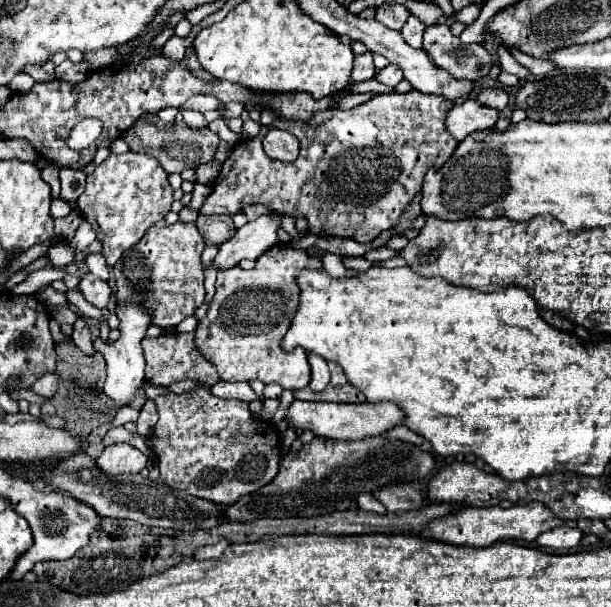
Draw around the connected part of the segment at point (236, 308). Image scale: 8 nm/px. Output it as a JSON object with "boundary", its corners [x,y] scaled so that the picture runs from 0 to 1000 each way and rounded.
{"boundary":[[[457,400],[437,410],[411,446],[381,440],[355,450],[355,483],[342,499],[339,519],[326,529],[319,565],[339,595],[355,605],[365,628],[450,628],[463,641],[496,641],[506,634],[509,614],[499,575],[483,572],[466,582],[460,572],[460,558],[486,516],[486,456],[496,443],[529,443],[529,433],[499,410]]]}

